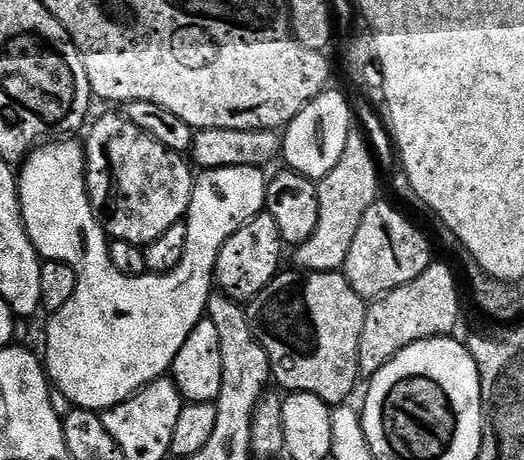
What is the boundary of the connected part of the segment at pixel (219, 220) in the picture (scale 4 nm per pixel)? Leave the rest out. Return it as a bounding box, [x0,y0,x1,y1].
[17,140,269,412]

